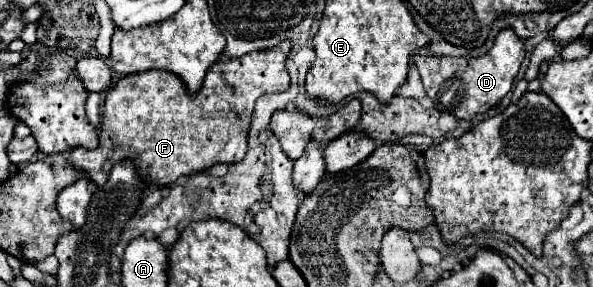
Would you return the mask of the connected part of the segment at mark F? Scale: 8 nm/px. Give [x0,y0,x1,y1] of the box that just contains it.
[70,39,290,187]

